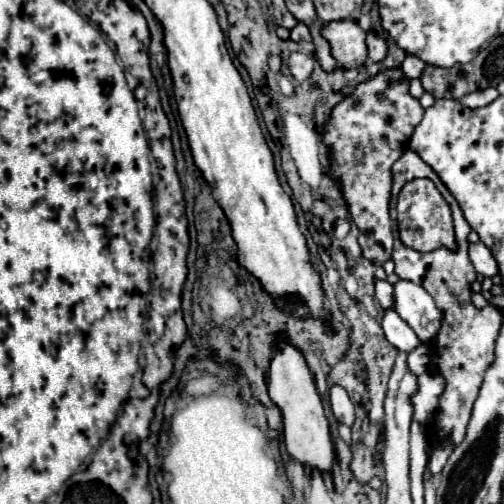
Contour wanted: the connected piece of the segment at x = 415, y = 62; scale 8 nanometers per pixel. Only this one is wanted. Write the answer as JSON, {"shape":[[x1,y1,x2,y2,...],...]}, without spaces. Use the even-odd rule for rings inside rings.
{"shape":[[406,56,406,60,402,62,402,66,400,66,400,70,404,72,404,76,408,78,408,80,414,80,414,78,420,78,420,74,424,72,424,62,420,60,420,58,416,58,416,56]]}

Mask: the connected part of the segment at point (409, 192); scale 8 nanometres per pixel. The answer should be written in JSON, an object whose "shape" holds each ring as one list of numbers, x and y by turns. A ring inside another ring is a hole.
{"shape":[[428,178,412,180,402,188,398,198,398,226,400,240,418,252,432,252,442,246,448,250,456,250,450,206]]}

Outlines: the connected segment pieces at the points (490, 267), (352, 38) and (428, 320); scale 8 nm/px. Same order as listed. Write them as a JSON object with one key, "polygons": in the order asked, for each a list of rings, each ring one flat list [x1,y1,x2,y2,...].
{"polygons":[[[482,242,470,244,470,260,476,272,480,272,482,276,496,276,500,272,500,268,496,266,496,260,492,258,492,252]],[[334,20,324,24,322,36,328,40,332,48,332,56,336,62,350,70,360,68,366,60,366,32,360,28,356,20]],[[398,280,394,284,394,310,410,324,422,342,430,342,440,330,440,310,420,284]]]}

